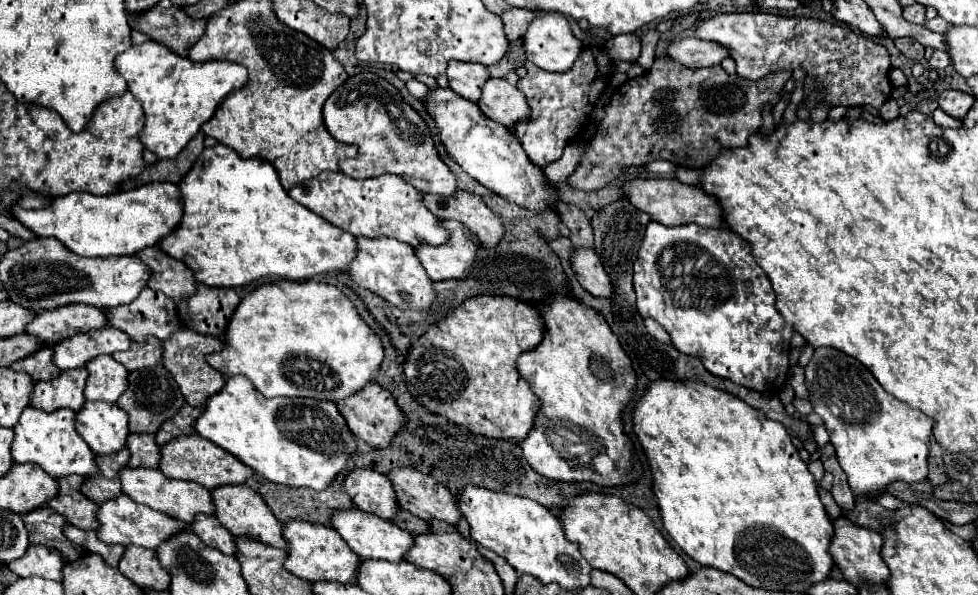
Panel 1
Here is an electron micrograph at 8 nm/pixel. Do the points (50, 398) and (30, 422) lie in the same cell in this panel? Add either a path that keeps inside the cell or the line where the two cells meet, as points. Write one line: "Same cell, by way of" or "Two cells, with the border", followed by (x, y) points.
Two cells, with the border (30, 406), (36, 407), (37, 409), (42, 409), (46, 412), (56, 411), (57, 409), (62, 408), (69, 408), (76, 412)

